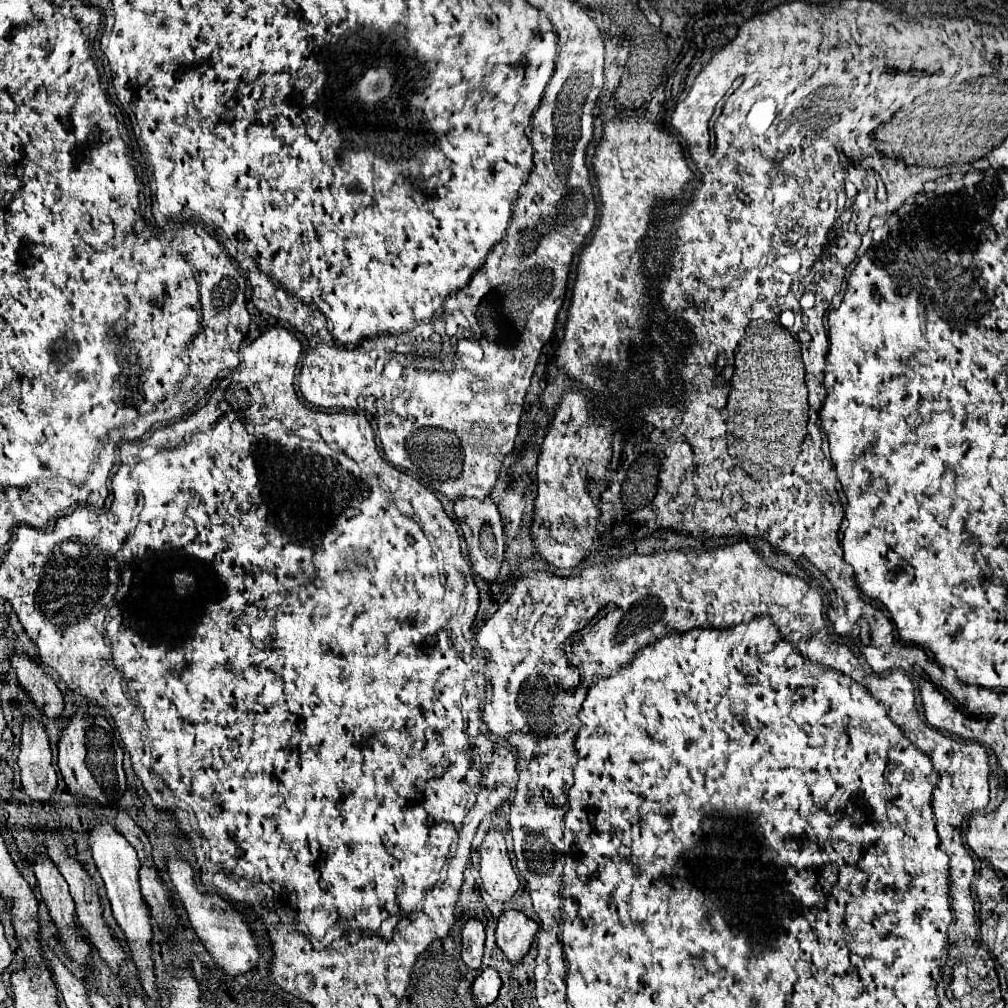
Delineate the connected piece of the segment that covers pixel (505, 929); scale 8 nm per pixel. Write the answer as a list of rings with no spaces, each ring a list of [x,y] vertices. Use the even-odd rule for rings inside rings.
[[[509,907],[497,919],[497,945],[511,963],[517,963],[527,955],[537,929],[539,925],[533,919],[529,919],[523,911]]]

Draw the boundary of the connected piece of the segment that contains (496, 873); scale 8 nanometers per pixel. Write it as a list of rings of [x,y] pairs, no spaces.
[[[499,829],[487,831],[485,841],[479,849],[479,857],[479,869],[485,891],[497,901],[507,901],[519,889],[519,879],[513,871],[505,847],[505,837]]]

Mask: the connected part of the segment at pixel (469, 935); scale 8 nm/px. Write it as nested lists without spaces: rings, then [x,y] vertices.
[[[467,919],[463,931],[461,931],[463,947],[461,947],[461,959],[469,969],[481,967],[483,957],[483,945],[485,945],[485,927],[479,919]]]

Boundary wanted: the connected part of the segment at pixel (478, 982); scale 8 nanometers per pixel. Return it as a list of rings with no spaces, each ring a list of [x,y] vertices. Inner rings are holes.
[[[487,967],[483,969],[483,973],[475,979],[473,983],[473,997],[475,997],[475,1003],[485,1007],[489,1003],[493,1003],[501,991],[501,977],[499,973],[493,969],[493,967]]]

